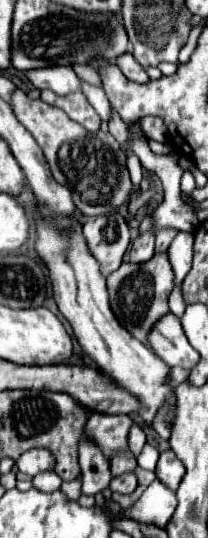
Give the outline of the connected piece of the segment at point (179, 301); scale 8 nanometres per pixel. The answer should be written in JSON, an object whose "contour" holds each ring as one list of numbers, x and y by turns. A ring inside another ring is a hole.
{"contour":[[179,285,179,287,175,287,171,292,168,299,168,305,169,305,170,312,172,312,179,318,182,317,186,309,186,305,182,297,181,285]]}

